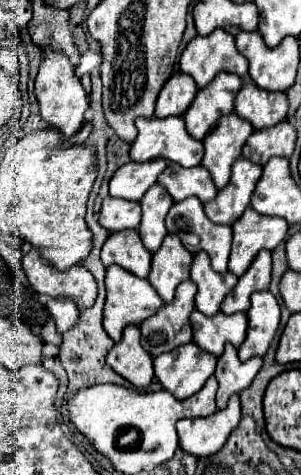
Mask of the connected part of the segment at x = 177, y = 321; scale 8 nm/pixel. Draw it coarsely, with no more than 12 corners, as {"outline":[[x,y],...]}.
{"outline":[[197,286],[175,298],[139,324],[141,346],[159,356],[193,340],[189,314]]}

